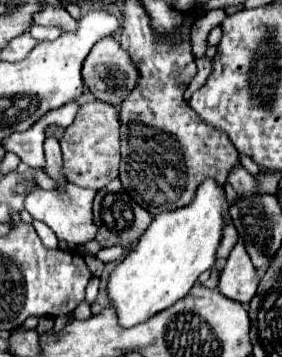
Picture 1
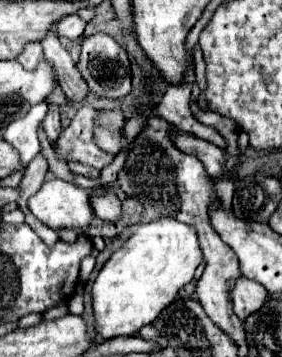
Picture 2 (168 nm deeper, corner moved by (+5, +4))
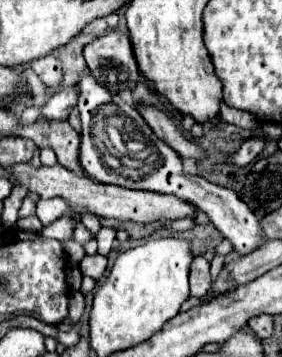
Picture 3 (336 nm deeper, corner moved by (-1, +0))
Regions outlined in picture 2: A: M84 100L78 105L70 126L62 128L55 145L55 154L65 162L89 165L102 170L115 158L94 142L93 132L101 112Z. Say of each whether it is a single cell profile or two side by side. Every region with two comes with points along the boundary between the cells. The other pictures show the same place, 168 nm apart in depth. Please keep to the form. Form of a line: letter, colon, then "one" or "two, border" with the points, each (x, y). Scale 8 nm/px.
A: one

